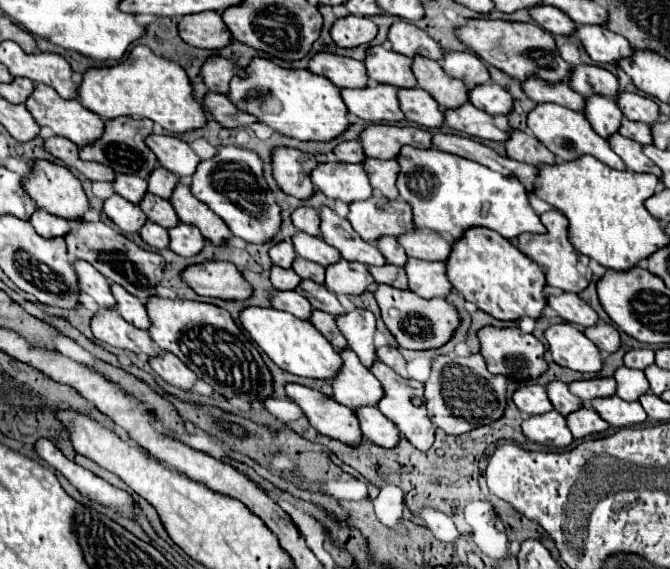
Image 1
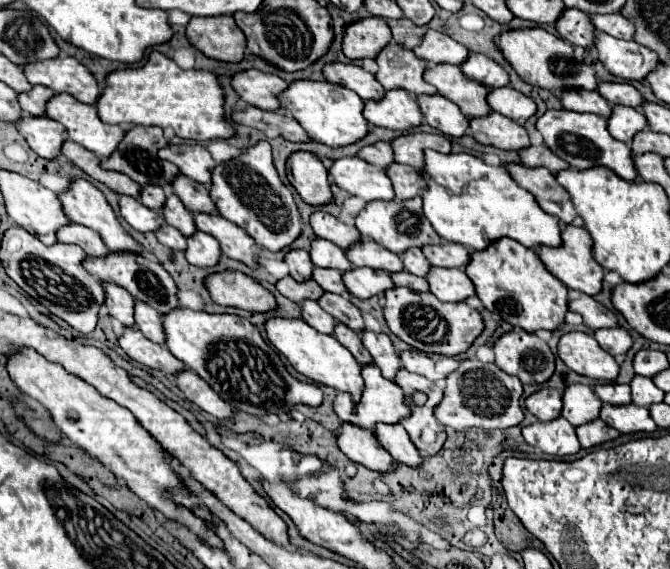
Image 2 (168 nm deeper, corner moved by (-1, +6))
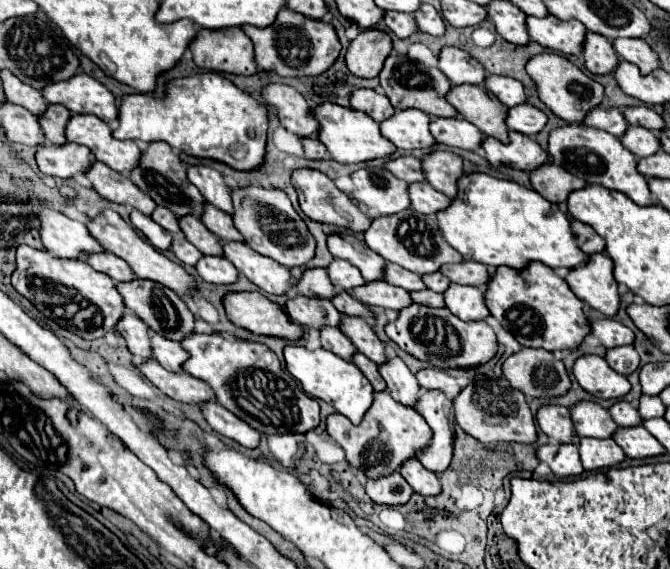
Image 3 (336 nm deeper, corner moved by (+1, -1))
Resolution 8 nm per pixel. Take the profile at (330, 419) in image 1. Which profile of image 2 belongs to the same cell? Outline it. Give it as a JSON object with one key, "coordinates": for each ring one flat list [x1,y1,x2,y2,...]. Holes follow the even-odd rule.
{"coordinates":[[342,423,342,435,338,437,338,445,350,461,360,463,370,471,392,473,396,469,394,459,382,445,378,445,374,433,368,433,358,425]]}

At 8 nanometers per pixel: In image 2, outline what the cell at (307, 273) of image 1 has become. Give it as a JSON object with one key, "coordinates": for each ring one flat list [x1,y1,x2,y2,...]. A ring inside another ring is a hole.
{"coordinates":[[314,267,314,281,330,293,338,293,338,295,348,295,348,289,342,283,342,273,338,273,336,269,322,269,322,267]]}

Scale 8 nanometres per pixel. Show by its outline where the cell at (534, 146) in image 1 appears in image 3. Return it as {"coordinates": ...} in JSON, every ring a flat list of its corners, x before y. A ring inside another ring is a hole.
{"coordinates":[[546,162,538,168,534,168,530,172,530,182,536,192,540,192,546,200,550,200,554,204,564,204,568,198,568,192,586,186,584,180,572,176,568,170,556,166,552,162]]}

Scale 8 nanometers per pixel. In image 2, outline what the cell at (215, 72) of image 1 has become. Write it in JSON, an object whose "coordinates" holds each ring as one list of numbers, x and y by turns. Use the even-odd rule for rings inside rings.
{"coordinates":[[258,69,238,73,232,79,232,85,246,103,264,111,278,111,278,95,288,89,288,83,284,79,280,79,278,75,262,73]]}

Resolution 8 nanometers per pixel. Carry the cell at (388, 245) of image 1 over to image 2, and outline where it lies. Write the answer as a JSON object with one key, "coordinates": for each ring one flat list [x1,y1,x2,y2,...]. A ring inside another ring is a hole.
{"coordinates":[[408,249,404,255,402,255,402,259,404,259,404,267,406,267,406,271,410,271,410,273,414,273,414,275,418,275,418,277,426,277,426,273,430,271,430,261,426,261,426,257,424,257,424,253,420,251,420,249]]}

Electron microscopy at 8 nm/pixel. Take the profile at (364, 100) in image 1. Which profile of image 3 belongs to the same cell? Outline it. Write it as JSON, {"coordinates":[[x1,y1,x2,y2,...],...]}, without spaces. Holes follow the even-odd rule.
{"coordinates":[[408,108,408,110,398,110,396,116,390,116,380,124,380,132,396,146,404,150,412,148,430,148,436,140,428,130,430,116]]}

